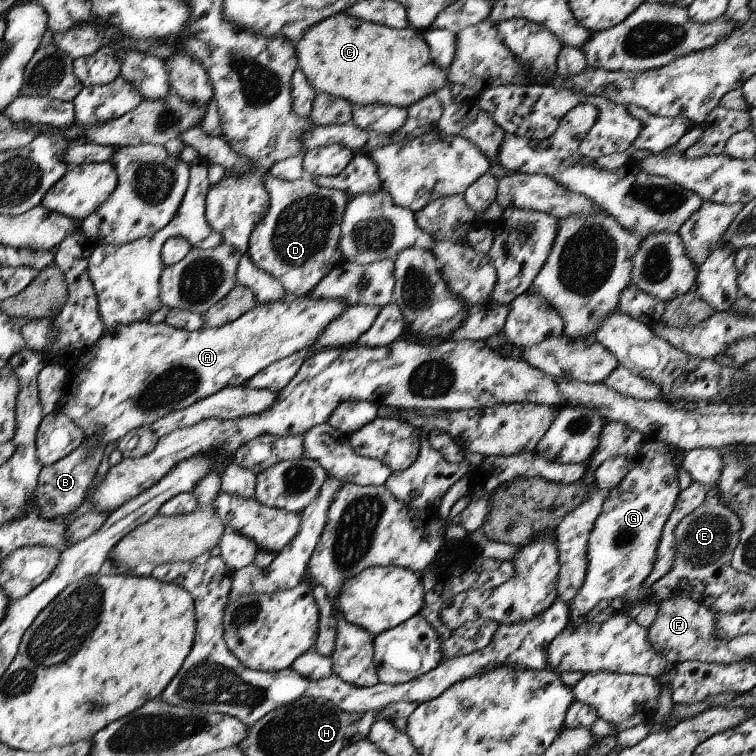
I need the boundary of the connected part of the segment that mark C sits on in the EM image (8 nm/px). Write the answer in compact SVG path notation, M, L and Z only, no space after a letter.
M338 13L312 25L294 47L299 67L318 93L326 93L347 100L352 105L392 105L407 109L415 102L432 95L449 84L447 72L433 63L423 31L406 27L395 29Z

